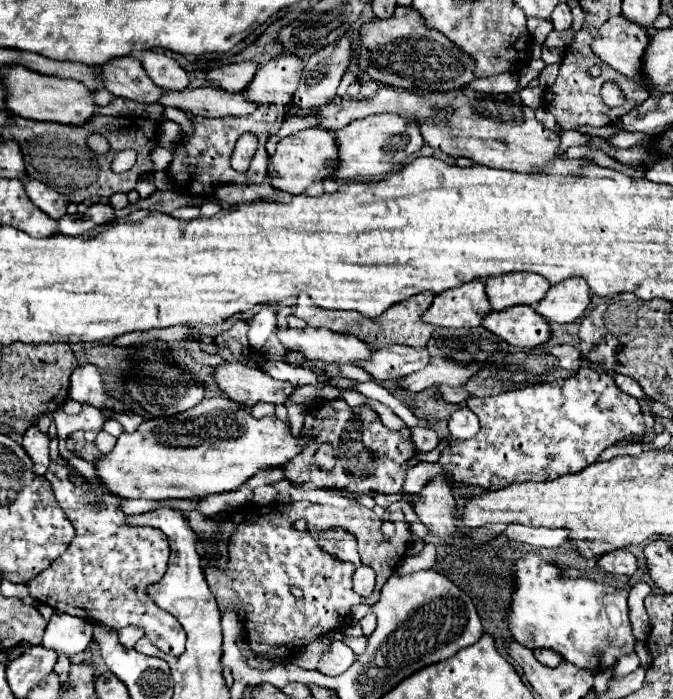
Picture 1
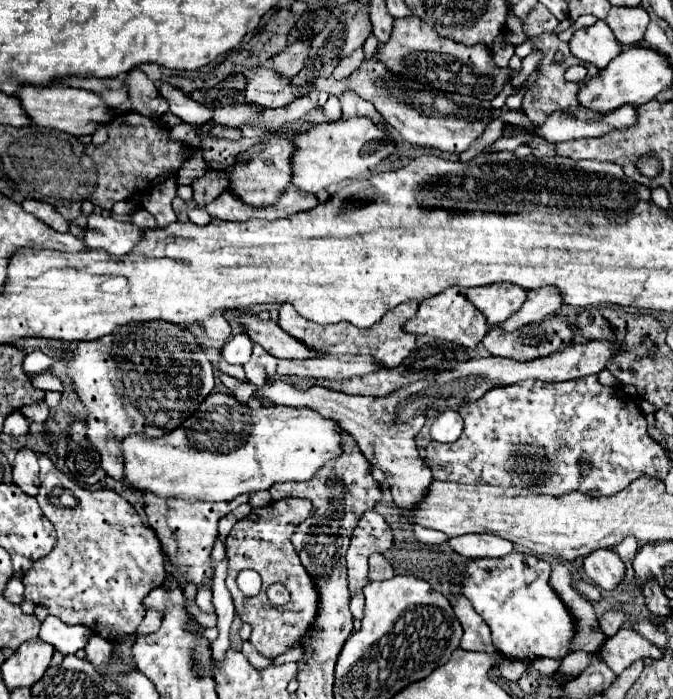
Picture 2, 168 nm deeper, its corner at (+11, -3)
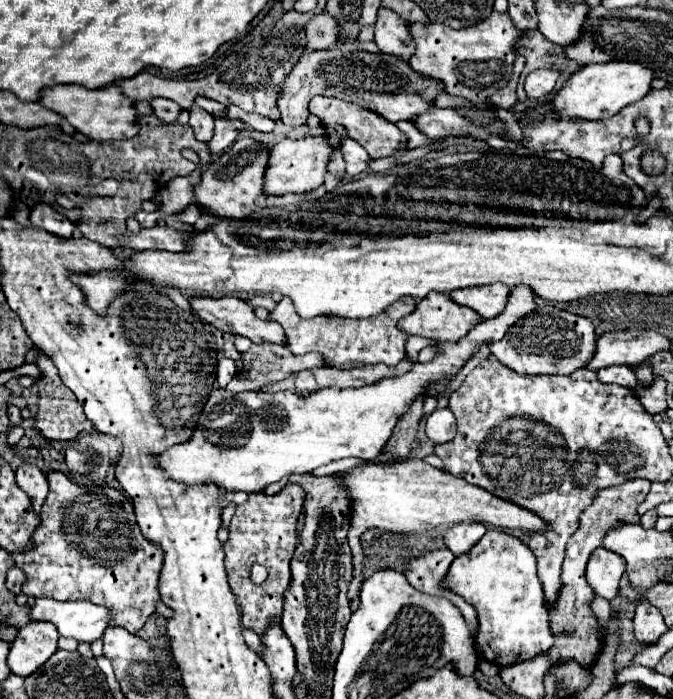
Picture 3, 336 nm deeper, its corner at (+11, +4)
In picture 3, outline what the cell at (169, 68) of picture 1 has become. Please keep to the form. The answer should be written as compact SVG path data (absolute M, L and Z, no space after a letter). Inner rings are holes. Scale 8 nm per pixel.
M191 105L191 107L189 107L189 115L191 115L189 125L195 129L195 137L197 137L199 141L205 141L205 143L211 141L215 117L213 117L211 113L207 113L205 109L197 107L197 105Z

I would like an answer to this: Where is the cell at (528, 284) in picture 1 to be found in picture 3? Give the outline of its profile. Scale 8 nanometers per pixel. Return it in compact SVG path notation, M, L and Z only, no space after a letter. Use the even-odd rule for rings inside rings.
M503 283L493 285L481 285L481 287L465 287L461 291L451 291L449 297L455 299L459 305L467 305L481 313L483 319L497 317L503 313L507 301L509 301L511 287L505 287Z

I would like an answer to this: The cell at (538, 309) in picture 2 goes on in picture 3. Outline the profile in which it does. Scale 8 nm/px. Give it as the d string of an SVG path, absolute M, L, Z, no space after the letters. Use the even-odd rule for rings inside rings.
M515 287L509 295L509 303L505 311L493 319L481 321L477 327L473 327L467 335L467 339L461 339L459 343L439 343L439 353L429 363L415 363L411 371L407 371L401 377L387 377L373 385L365 385L359 389L319 389L309 395L297 395L291 391L279 391L279 393L235 393L231 395L227 389L211 389L209 401L205 403L197 427L191 433L191 439L185 443L177 443L163 451L161 455L155 455L153 461L165 471L173 481L183 483L187 487L205 487L209 483L225 489L225 491L245 491L255 493L263 487L277 483L281 479L287 479L297 473L311 473L321 465L327 465L337 459L345 457L359 457L359 459L377 459L385 441L391 437L393 427L397 423L397 417L407 411L409 403L427 391L429 383L441 381L447 375L457 375L459 369L473 357L479 343L483 341L495 341L503 339L507 329L527 313L535 309L537 295L531 287Z

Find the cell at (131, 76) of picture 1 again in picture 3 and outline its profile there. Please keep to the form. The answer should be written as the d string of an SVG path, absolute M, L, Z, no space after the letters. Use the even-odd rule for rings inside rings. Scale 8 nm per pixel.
M153 97L151 101L153 113L163 121L163 123L175 123L177 115L181 111L181 107L177 107L177 103L173 103L171 99L163 99L163 97Z

